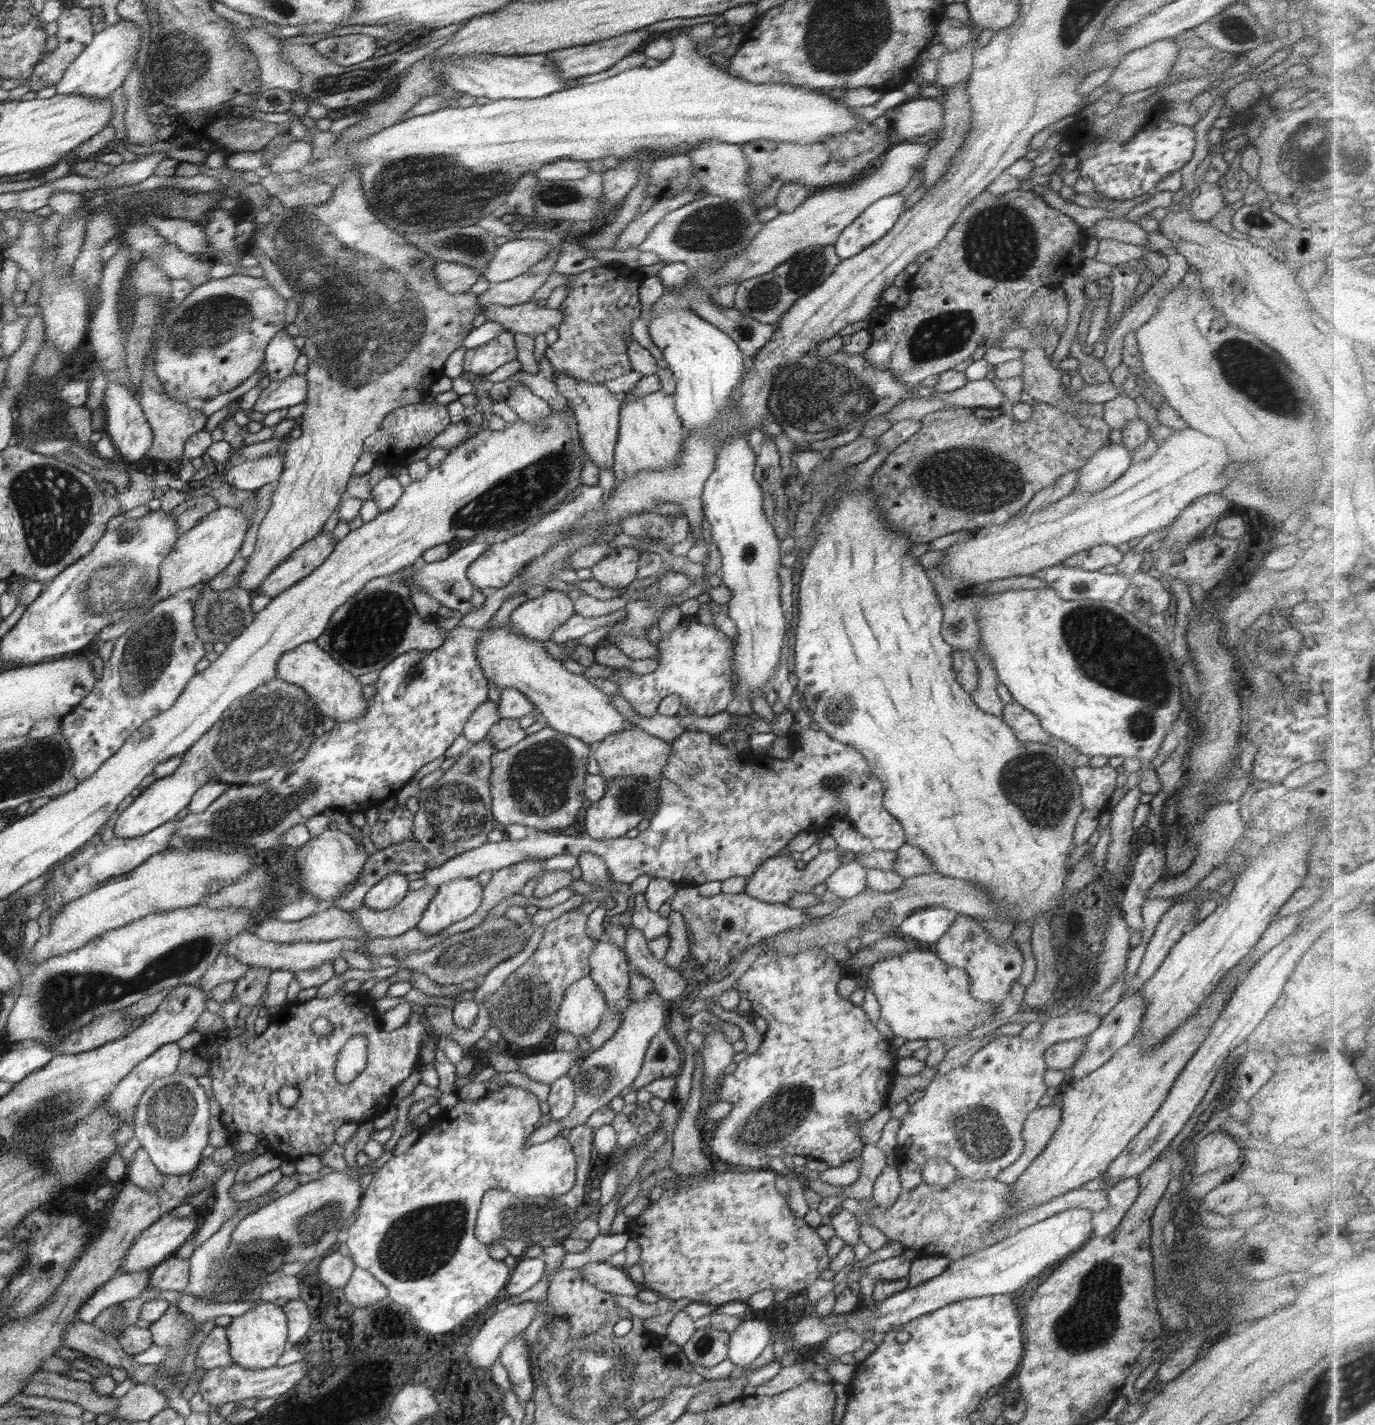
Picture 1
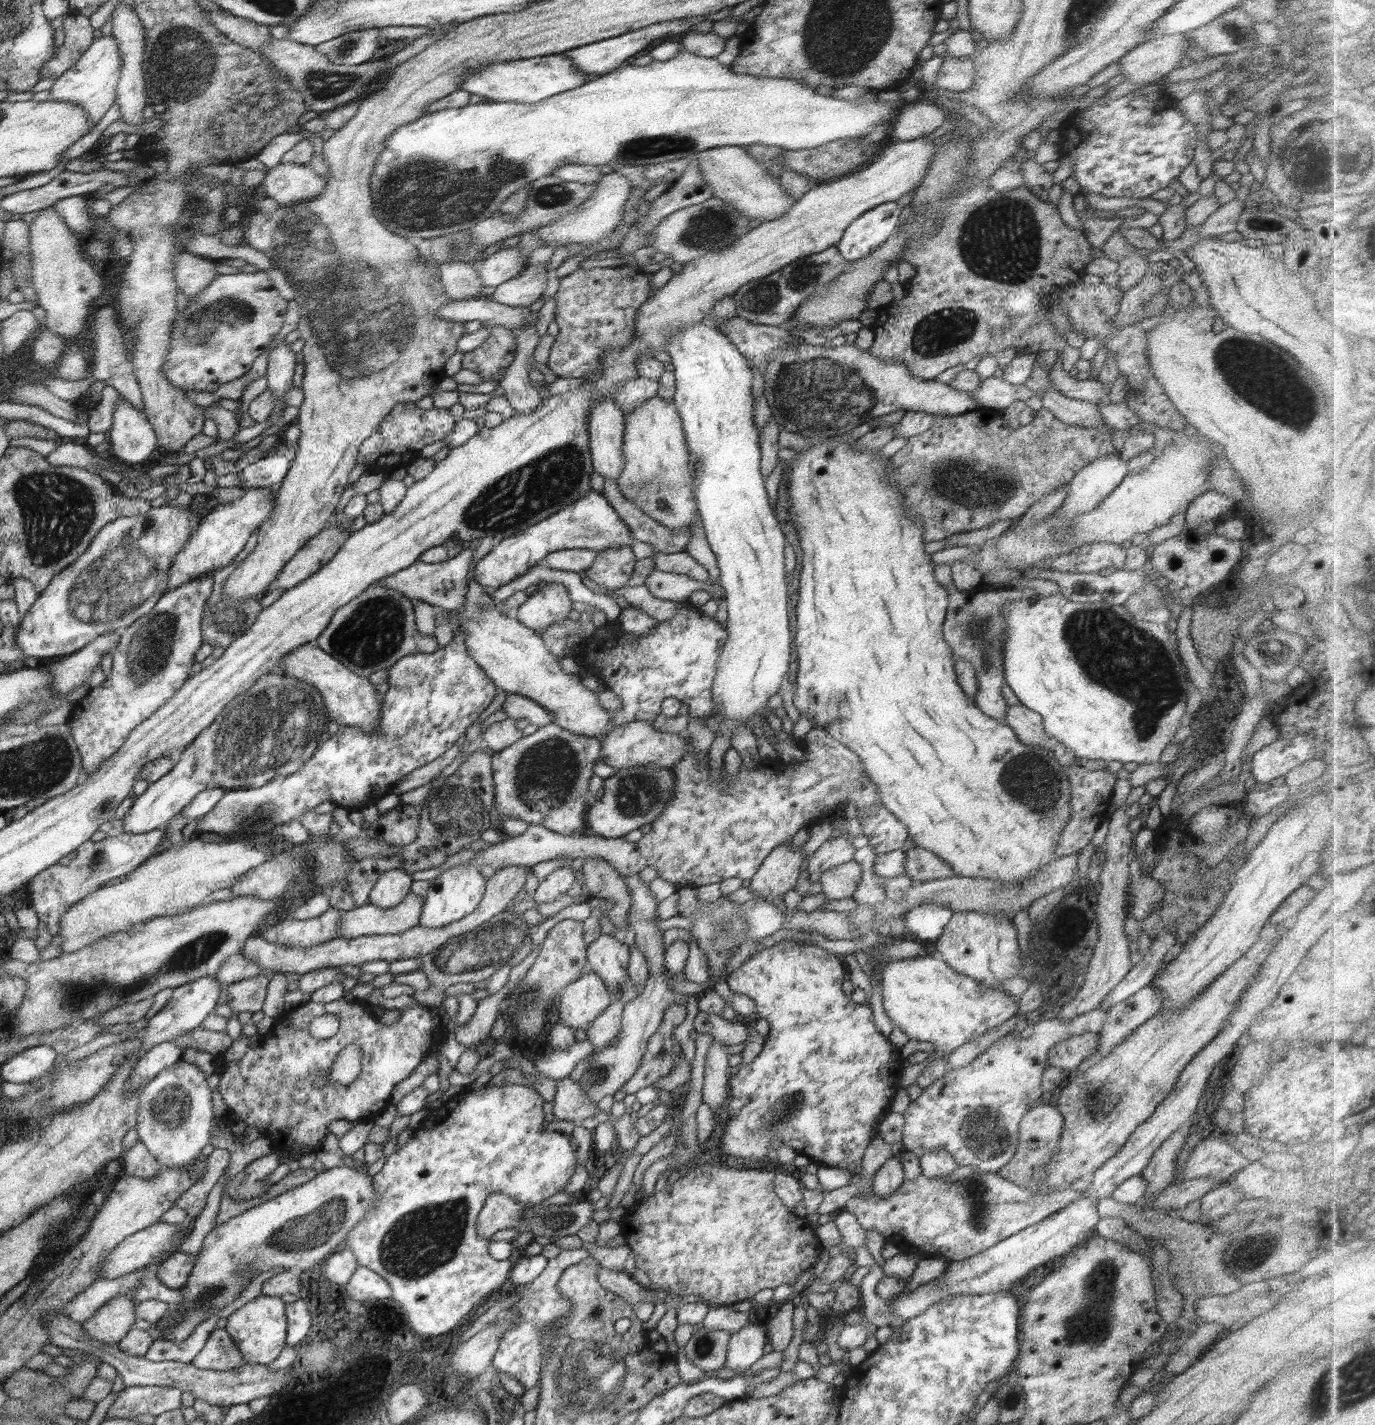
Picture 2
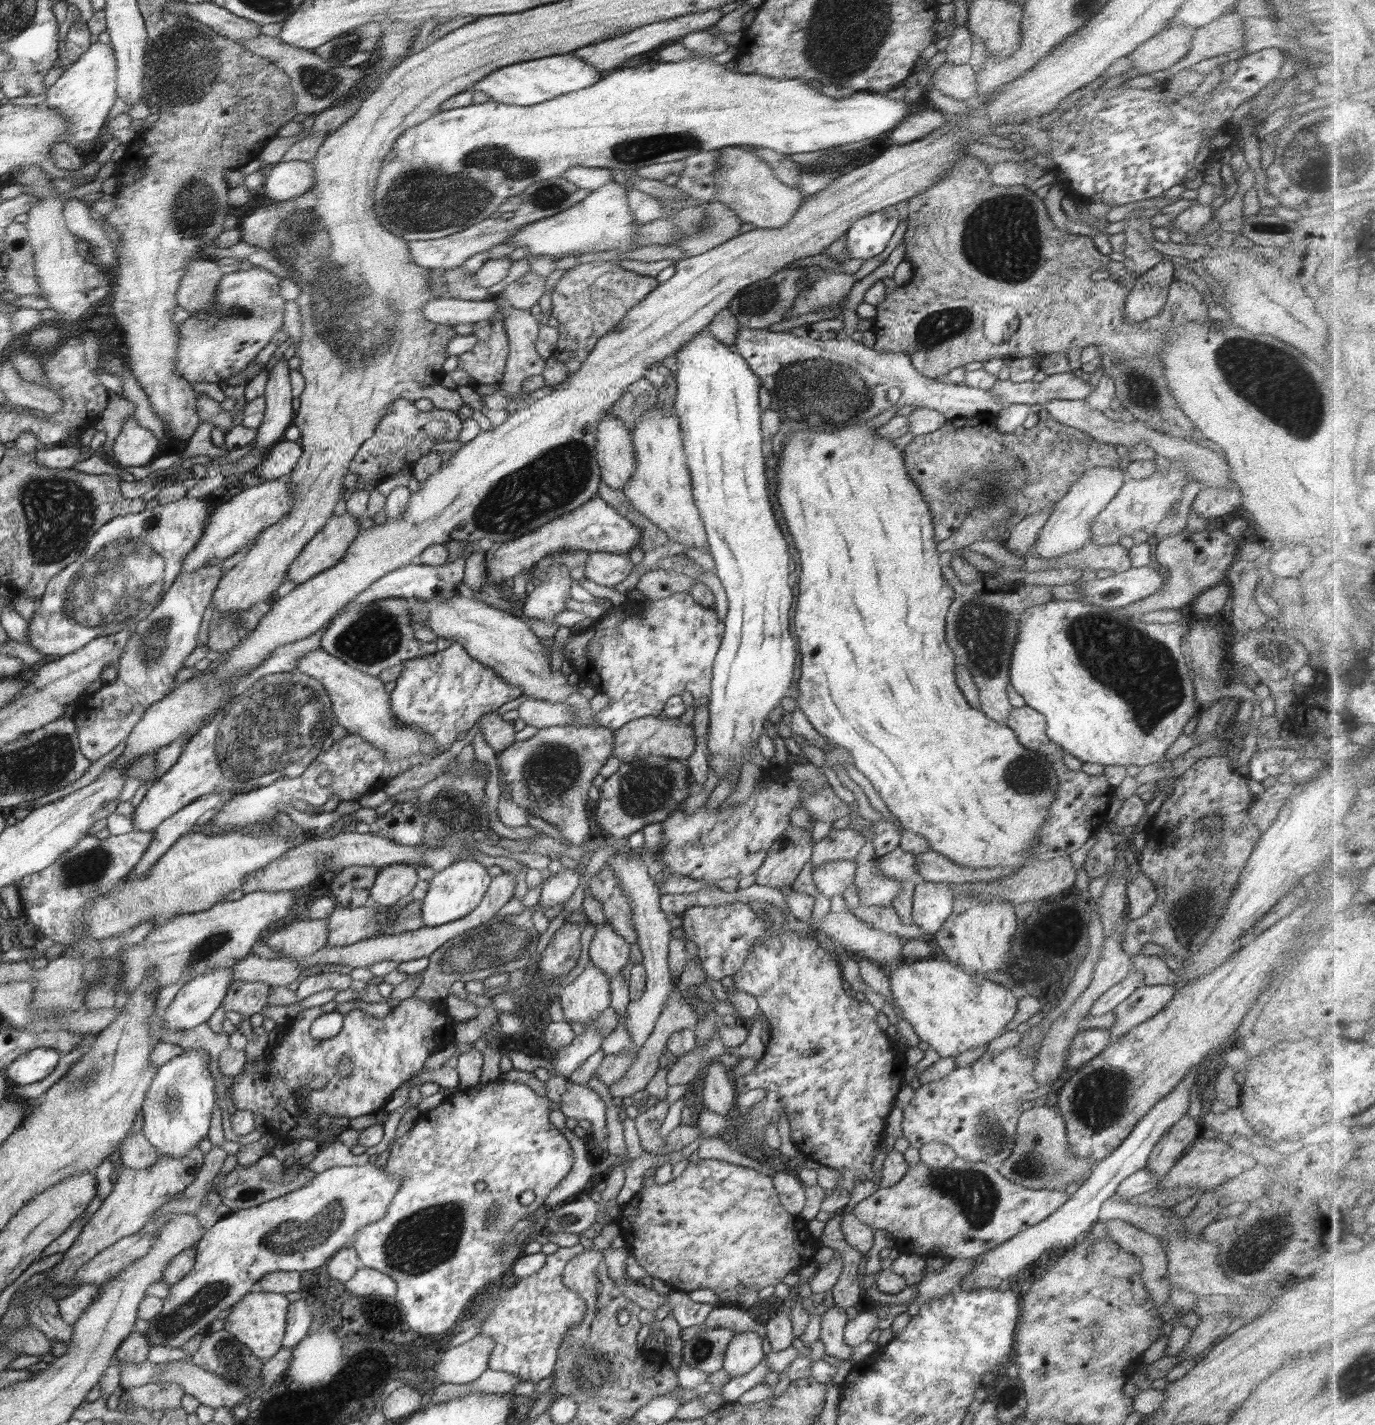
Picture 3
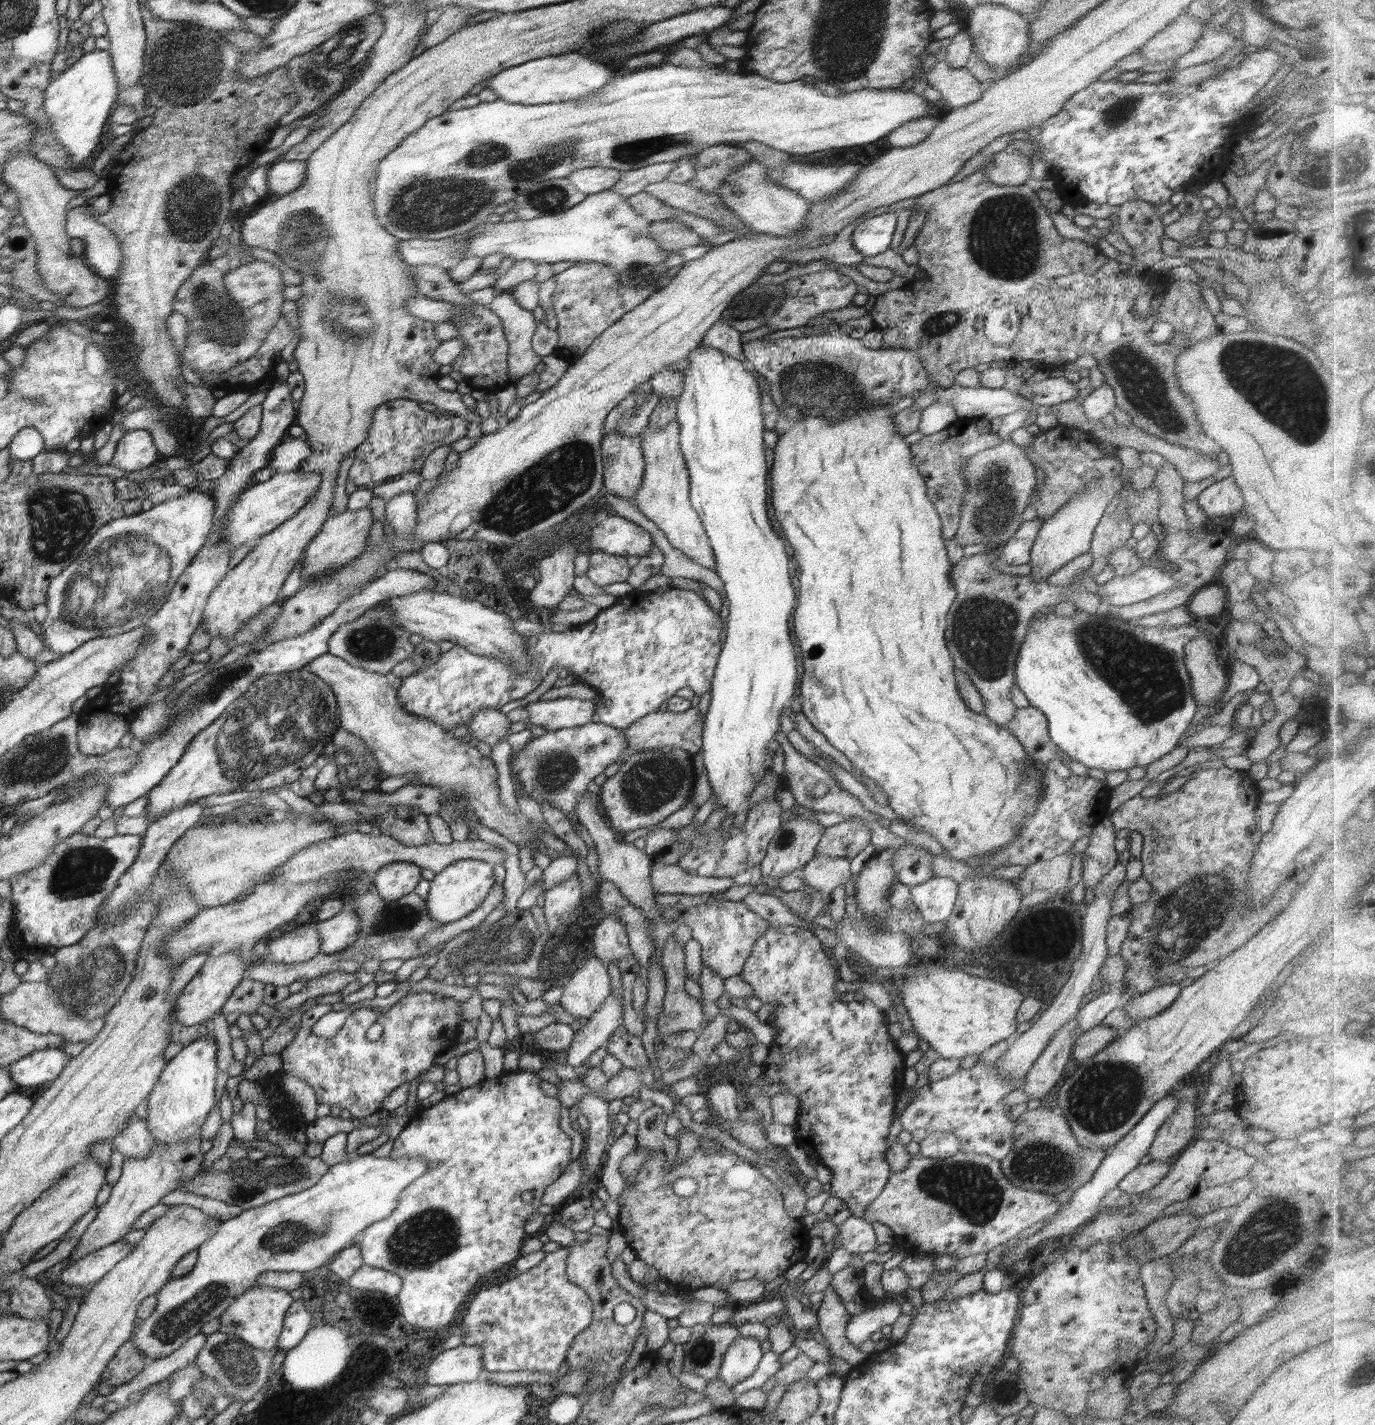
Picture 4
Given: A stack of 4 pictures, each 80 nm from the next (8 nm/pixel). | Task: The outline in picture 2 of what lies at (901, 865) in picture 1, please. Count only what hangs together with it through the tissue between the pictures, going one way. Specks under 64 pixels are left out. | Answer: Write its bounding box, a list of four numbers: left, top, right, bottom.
[904,847,960,881]

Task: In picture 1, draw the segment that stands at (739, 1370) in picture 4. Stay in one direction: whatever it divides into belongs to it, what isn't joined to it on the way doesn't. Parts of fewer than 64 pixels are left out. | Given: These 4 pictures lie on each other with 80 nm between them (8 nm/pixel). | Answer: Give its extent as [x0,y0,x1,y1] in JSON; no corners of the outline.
[727,1320,773,1366]

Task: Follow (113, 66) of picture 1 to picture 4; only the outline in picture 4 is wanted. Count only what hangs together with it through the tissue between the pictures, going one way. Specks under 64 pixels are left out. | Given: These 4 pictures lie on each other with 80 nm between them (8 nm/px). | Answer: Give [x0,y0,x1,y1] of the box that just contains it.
[45,48,118,170]

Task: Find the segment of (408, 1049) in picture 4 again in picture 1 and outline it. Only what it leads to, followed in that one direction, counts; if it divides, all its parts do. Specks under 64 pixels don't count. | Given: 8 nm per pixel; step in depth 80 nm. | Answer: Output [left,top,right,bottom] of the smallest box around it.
[192,983,431,1158]

